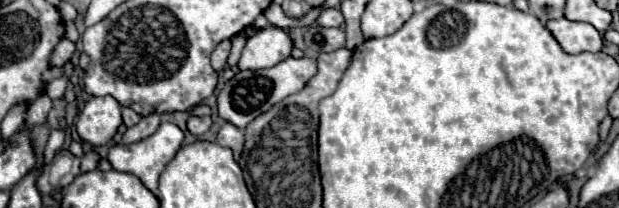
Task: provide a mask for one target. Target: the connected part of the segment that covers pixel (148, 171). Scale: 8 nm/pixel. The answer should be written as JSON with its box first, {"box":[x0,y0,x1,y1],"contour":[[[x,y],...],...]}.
{"box":[107,123,185,191],"contour":[[[161,123],[161,127],[147,139],[137,141],[135,145],[113,145],[107,153],[109,163],[113,165],[115,171],[123,171],[123,173],[133,173],[135,177],[141,179],[141,183],[149,189],[149,191],[157,191],[157,181],[161,171],[165,169],[165,165],[175,157],[175,153],[179,151],[181,143],[183,143],[185,135],[183,131],[175,125],[175,123]]]}

